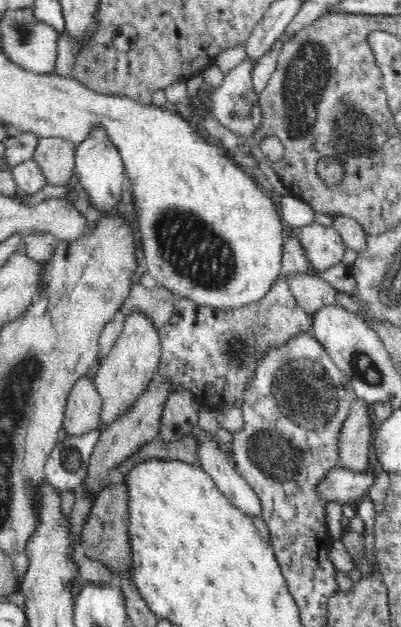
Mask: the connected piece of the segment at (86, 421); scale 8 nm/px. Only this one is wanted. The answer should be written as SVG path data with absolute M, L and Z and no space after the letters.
M88 373L81 375L73 383L65 399L62 426L72 434L96 430L102 404L95 376Z

